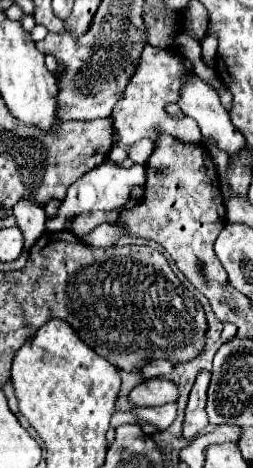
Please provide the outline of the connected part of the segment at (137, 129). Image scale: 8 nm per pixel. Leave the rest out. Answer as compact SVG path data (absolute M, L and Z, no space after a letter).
M149 44L141 50L141 58L139 58L139 64L135 66L135 74L131 76L125 92L121 94L117 106L113 108L113 114L111 114L113 126L119 134L119 144L109 154L109 158L113 162L123 162L127 158L127 150L131 144L139 142L141 138L153 138L153 136L157 136L157 132L173 134L173 137L178 140L186 138L186 141L181 141L185 143L201 141L202 135L195 120L190 117L175 120L171 116L167 116L167 112L165 112L165 106L169 102L177 102L179 88L187 74L189 72L185 70L181 58L177 54L171 54L171 50L155 48Z

